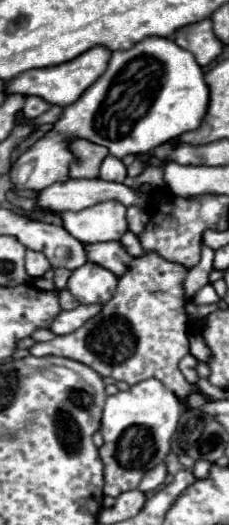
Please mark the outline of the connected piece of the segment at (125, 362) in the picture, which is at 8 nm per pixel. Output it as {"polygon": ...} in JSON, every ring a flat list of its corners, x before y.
{"polygon":[[145,253,145,257,131,261,129,271,119,279,117,295,105,303,101,315,89,319,75,333,37,343,29,353,35,357,67,357,95,369,101,377,113,377,115,371,115,381,125,381,129,385,155,377,183,401,185,395,195,389,177,369,177,363,189,353,187,315,183,309,187,303,183,297,185,275,185,267,169,263,157,253]]}

